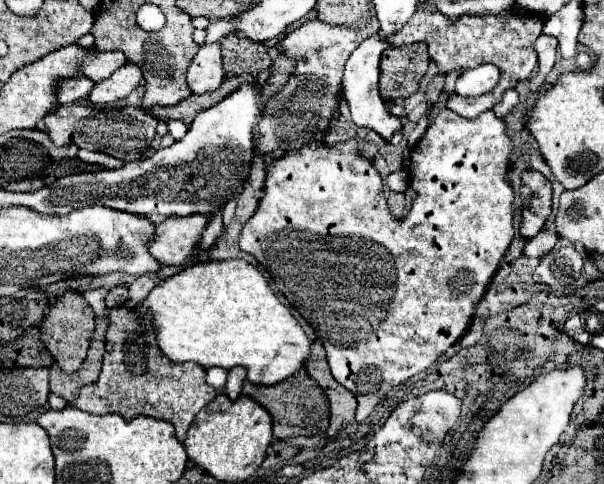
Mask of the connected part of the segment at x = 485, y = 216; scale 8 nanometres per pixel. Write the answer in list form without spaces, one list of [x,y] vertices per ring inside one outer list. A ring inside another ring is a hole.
[[[441,110],[439,116],[427,128],[425,136],[411,148],[411,158],[409,158],[411,182],[409,182],[409,186],[417,192],[417,198],[413,200],[411,212],[405,218],[399,218],[399,220],[403,220],[401,236],[393,236],[393,232],[389,228],[389,224],[397,222],[397,218],[391,214],[391,210],[385,202],[379,172],[373,168],[373,164],[369,160],[365,160],[357,154],[357,140],[349,140],[339,148],[303,146],[299,150],[289,150],[289,154],[285,154],[279,160],[273,160],[267,166],[265,196],[259,202],[257,212],[245,222],[245,226],[241,230],[239,248],[257,258],[257,262],[271,274],[271,280],[275,282],[277,290],[283,292],[285,298],[297,308],[297,312],[311,324],[317,338],[323,342],[333,378],[341,386],[345,386],[349,392],[353,392],[355,398],[357,398],[357,404],[359,404],[357,414],[355,414],[357,422],[363,422],[373,412],[373,408],[387,396],[389,390],[393,390],[401,382],[409,380],[417,372],[429,368],[433,362],[437,362],[437,358],[449,346],[453,346],[467,332],[467,326],[471,324],[475,308],[485,294],[485,286],[491,282],[493,274],[497,272],[497,268],[499,268],[499,264],[501,264],[501,260],[503,260],[503,256],[505,256],[505,252],[507,252],[507,248],[513,240],[513,234],[515,234],[515,228],[513,228],[513,190],[511,190],[511,184],[505,178],[507,168],[509,168],[511,150],[513,150],[513,142],[505,136],[505,124],[491,110],[479,114],[473,120],[459,118],[457,114],[453,114],[449,110]],[[387,236],[393,236],[395,258],[397,258],[397,262],[401,262],[401,266],[397,266],[393,262],[393,256],[387,252]]]

